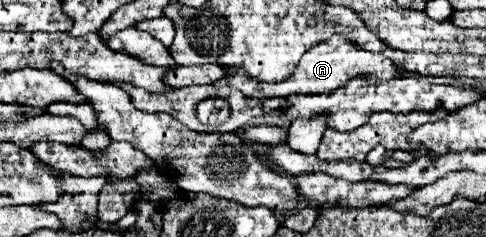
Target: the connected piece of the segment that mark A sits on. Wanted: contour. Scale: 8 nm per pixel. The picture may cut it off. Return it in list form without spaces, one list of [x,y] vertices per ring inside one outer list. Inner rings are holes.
[[[332,36],[330,40],[312,46],[300,58],[300,64],[296,66],[294,74],[288,80],[284,80],[282,84],[258,84],[258,80],[250,80],[248,76],[242,76],[242,72],[238,72],[236,68],[228,68],[226,76],[218,84],[220,86],[232,86],[232,88],[240,90],[244,96],[264,100],[264,98],[290,96],[290,94],[330,94],[330,92],[334,92],[342,86],[346,86],[356,76],[368,76],[368,78],[374,78],[374,80],[388,82],[392,78],[400,78],[402,74],[404,74],[404,70],[398,68],[386,56],[382,56],[382,52],[368,52],[368,50],[356,46],[354,42],[346,40],[344,36]]]

